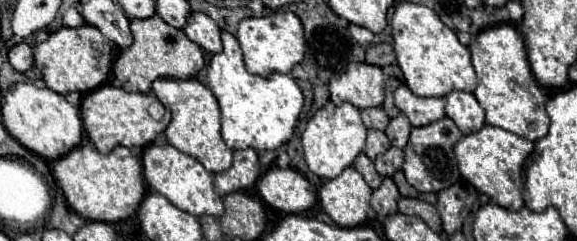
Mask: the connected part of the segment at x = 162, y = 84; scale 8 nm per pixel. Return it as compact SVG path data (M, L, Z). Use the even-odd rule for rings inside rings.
M157 79L153 83L153 91L157 99L171 111L171 123L165 129L167 141L181 153L195 157L209 173L227 171L233 161L233 151L221 139L221 111L211 89L197 79Z

